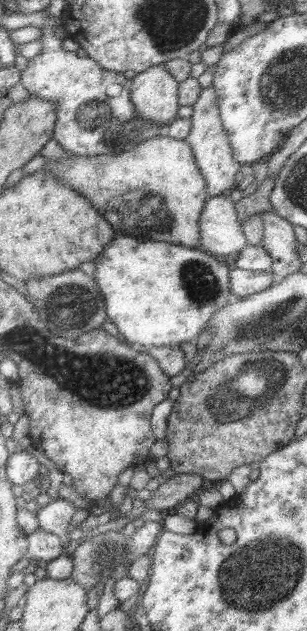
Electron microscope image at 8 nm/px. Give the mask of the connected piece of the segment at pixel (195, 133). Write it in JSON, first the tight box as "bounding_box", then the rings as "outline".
{"bounding_box":[186,86,241,197],"outline":[[[210,86],[202,91],[201,97],[194,104],[193,130],[186,138],[196,154],[197,164],[205,176],[209,186],[209,197],[221,196],[225,190],[239,187],[235,182],[241,163],[237,161],[236,154],[227,128],[225,128],[224,119],[221,118],[220,98],[216,91]]]}

